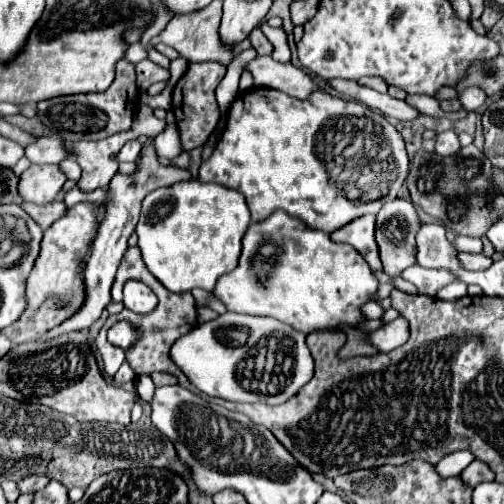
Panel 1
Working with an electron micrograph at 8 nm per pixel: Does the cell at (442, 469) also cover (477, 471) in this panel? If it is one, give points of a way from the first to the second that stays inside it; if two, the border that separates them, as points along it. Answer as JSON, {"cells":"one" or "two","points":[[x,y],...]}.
{"cells":"two","points":[[460,477],[461,473],[463,473],[463,471],[476,458]]}

